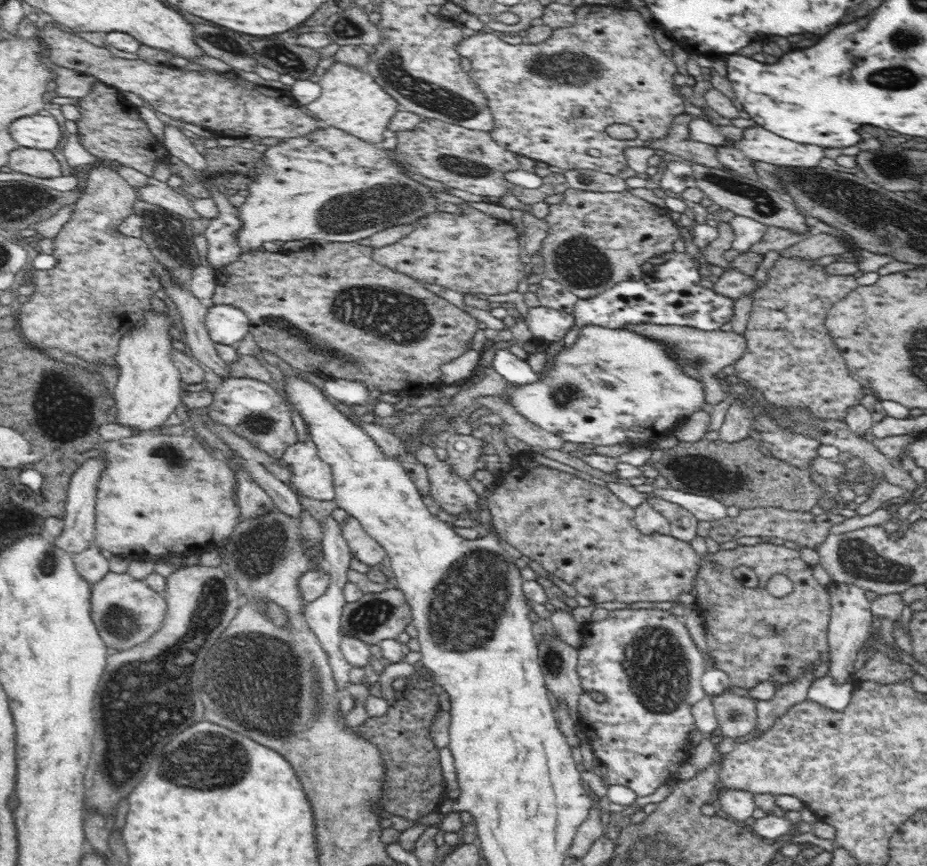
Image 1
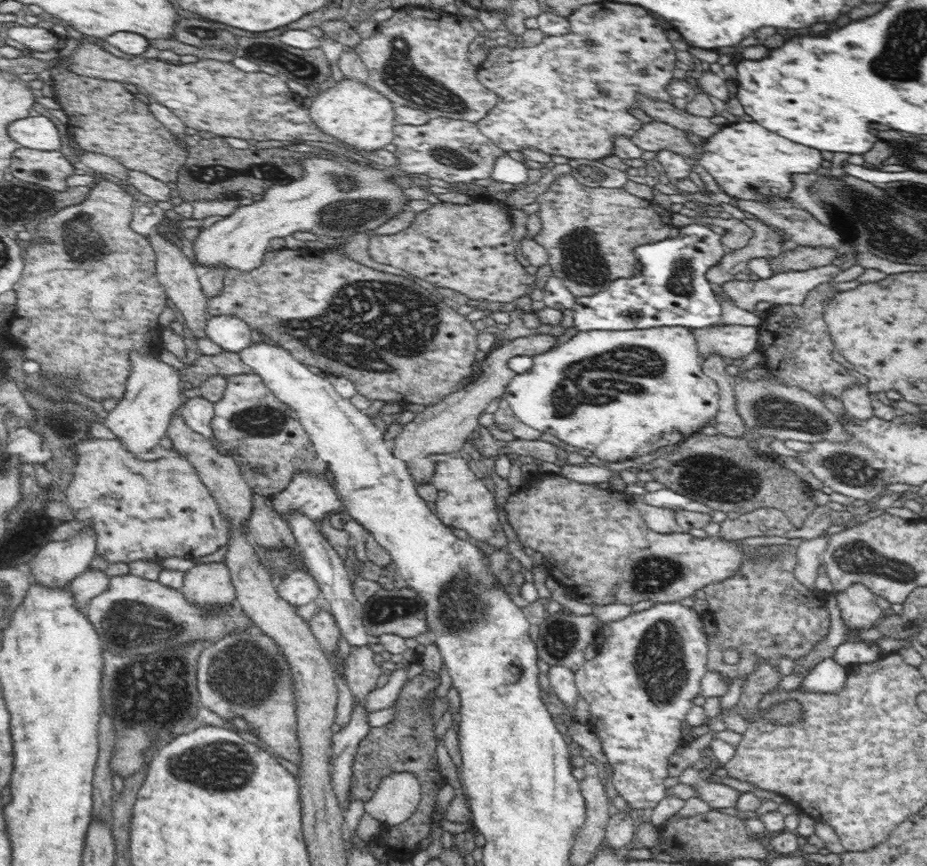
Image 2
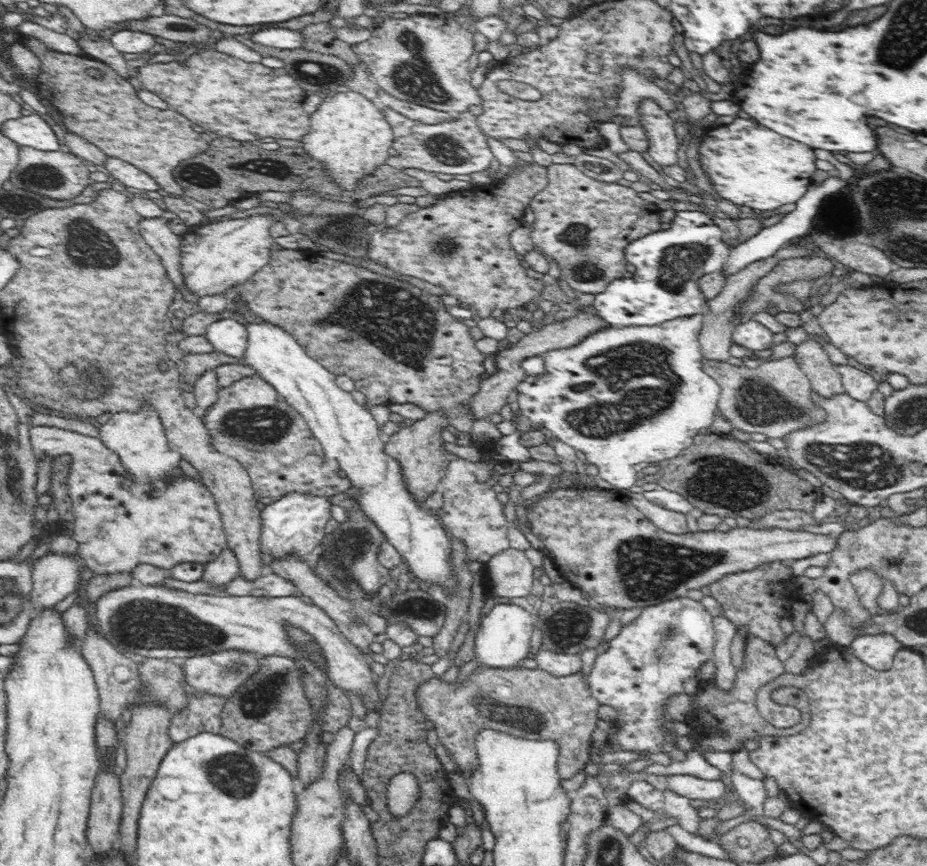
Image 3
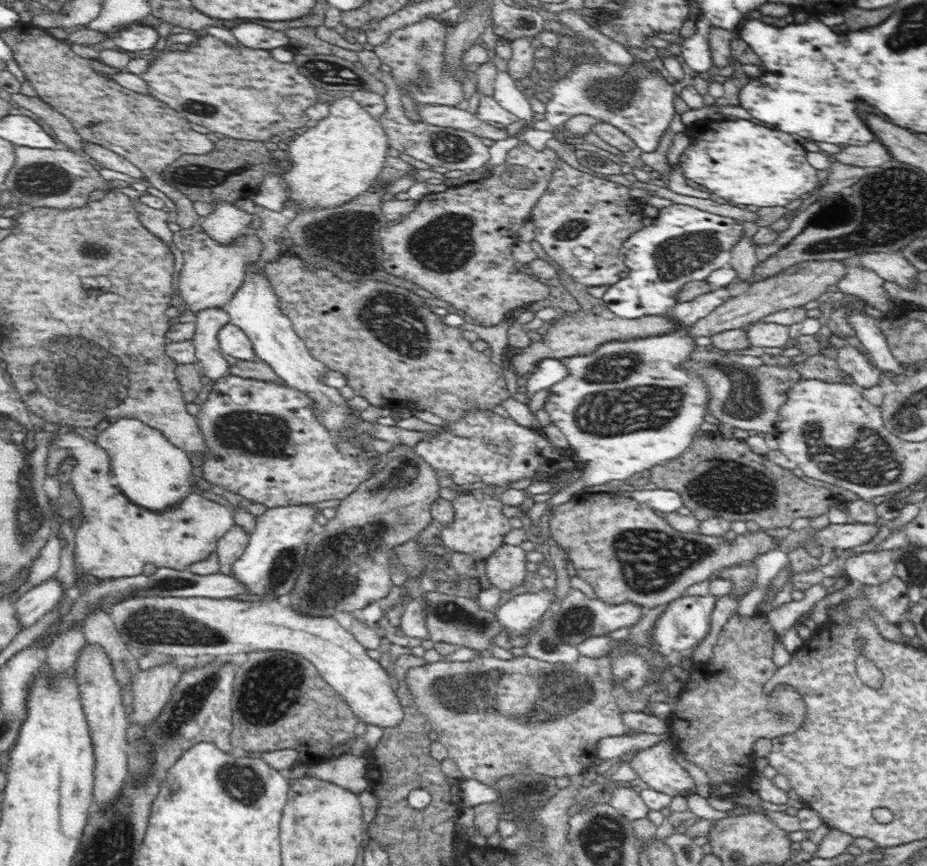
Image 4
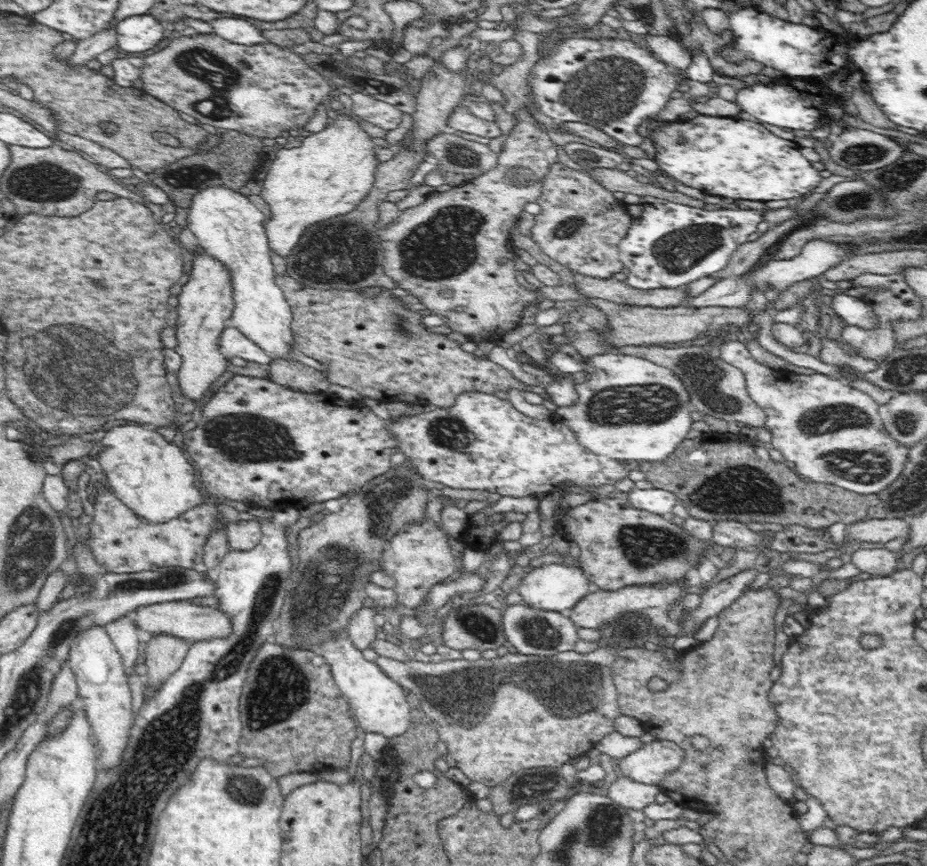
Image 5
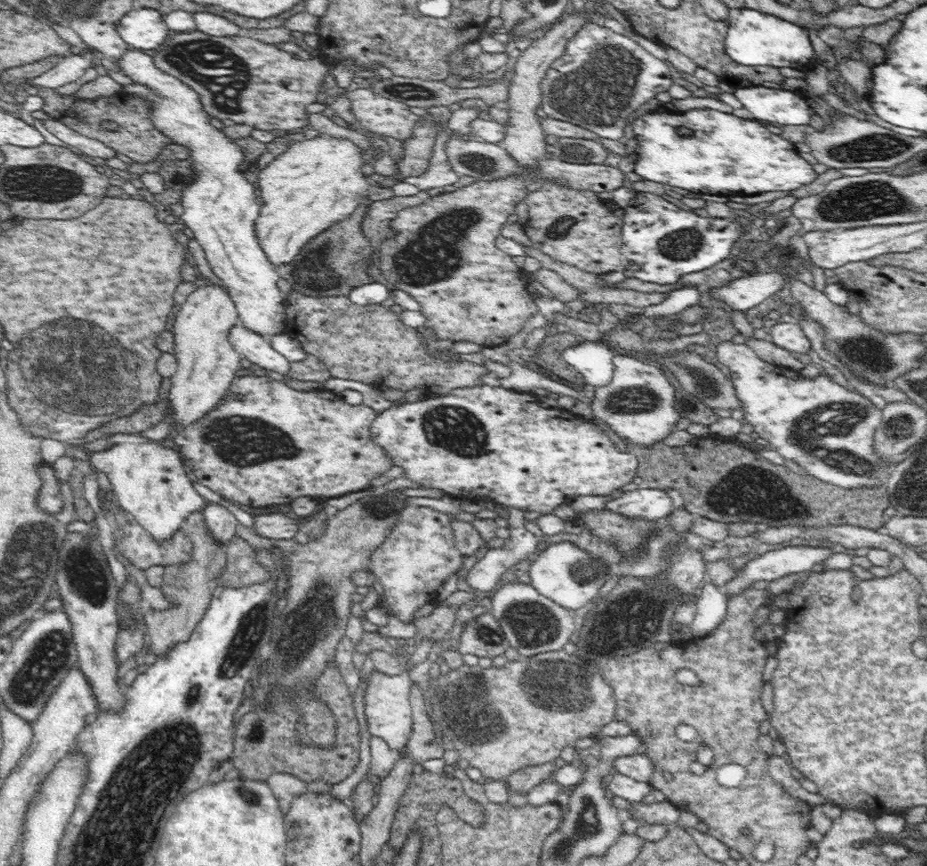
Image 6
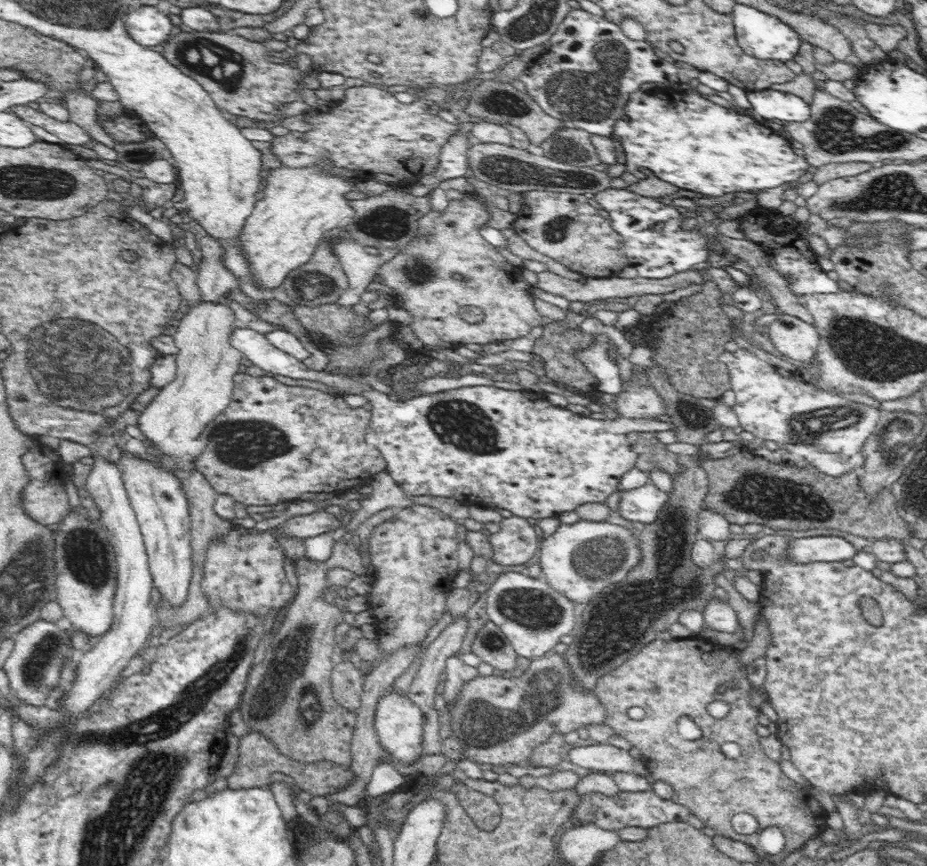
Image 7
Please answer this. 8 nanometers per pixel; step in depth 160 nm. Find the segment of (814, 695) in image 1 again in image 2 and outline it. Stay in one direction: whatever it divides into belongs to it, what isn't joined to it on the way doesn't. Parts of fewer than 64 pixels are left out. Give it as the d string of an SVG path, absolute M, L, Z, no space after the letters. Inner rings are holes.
M825 658L809 670L798 689L834 694L844 686L846 675L846 666L832 658Z

